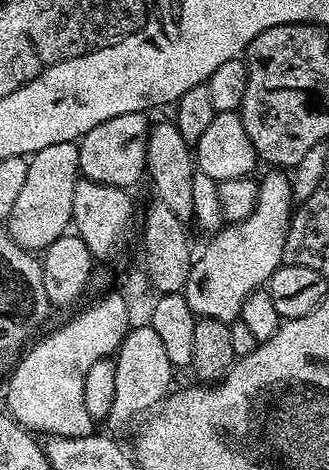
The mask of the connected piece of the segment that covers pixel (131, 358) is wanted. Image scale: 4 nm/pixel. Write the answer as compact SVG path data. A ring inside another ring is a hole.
M142 323L138 329L137 326L130 328L128 335L121 340L115 360L115 403L111 403L107 421L113 425L129 425L140 413L148 414L164 402L170 392L169 384L173 381L175 367L171 359L167 359L159 334L148 323Z

